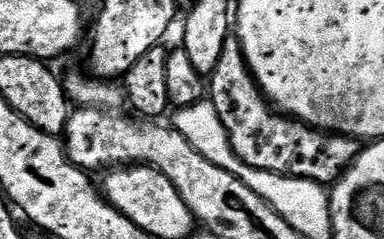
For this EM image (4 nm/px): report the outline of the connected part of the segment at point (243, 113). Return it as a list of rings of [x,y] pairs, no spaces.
[[[231,33],[225,39],[225,48],[219,57],[219,65],[215,65],[207,91],[215,105],[215,113],[219,113],[219,121],[223,121],[229,131],[233,152],[255,169],[278,171],[281,175],[332,185],[359,154],[358,140],[348,135],[319,131],[308,123],[298,123],[296,119],[275,113],[245,64],[236,34]]]

